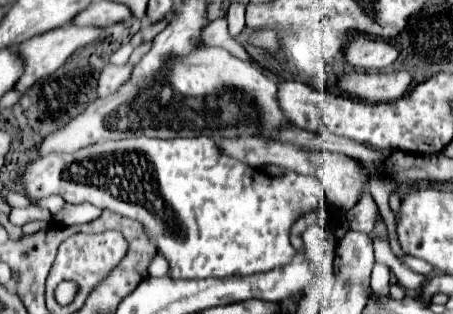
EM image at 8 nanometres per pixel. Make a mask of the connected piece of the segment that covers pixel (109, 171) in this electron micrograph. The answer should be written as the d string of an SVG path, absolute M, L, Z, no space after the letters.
M135 136L135 138L127 138L127 140L97 142L97 144L91 144L89 148L81 148L77 152L51 152L51 156L43 156L37 162L29 164L27 170L23 172L23 176L19 178L19 184L23 188L23 194L27 194L29 198L45 198L45 196L57 194L57 196L65 198L65 202L69 202L69 204L89 202L89 204L99 206L101 210L111 210L111 212L127 216L131 220L139 220L139 224L143 224L143 230L147 232L147 238L155 244L157 252L169 262L167 276L171 280L193 280L193 278L209 278L209 276L225 278L225 276L235 276L235 274L257 274L257 272L265 272L265 270L273 270L273 268L281 268L281 266L291 264L291 260L297 256L297 250L289 244L289 230L297 218L307 214L317 204L317 200L323 200L323 196L325 196L321 184L315 178L301 176L295 172L287 172L283 178L275 178L269 172L265 172L263 168L251 168L251 166L227 156L219 148L219 144L207 136L171 138L171 140L153 140L147 136Z

